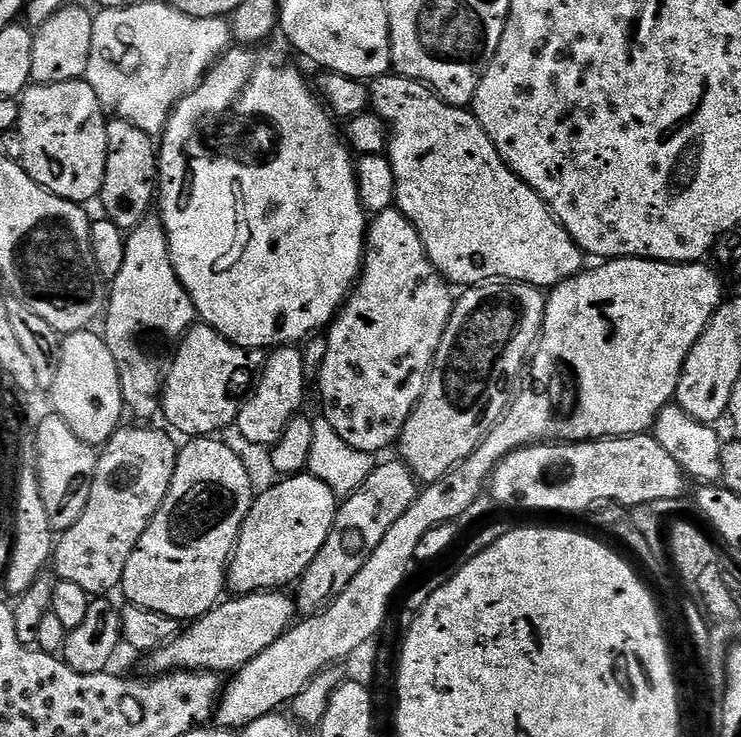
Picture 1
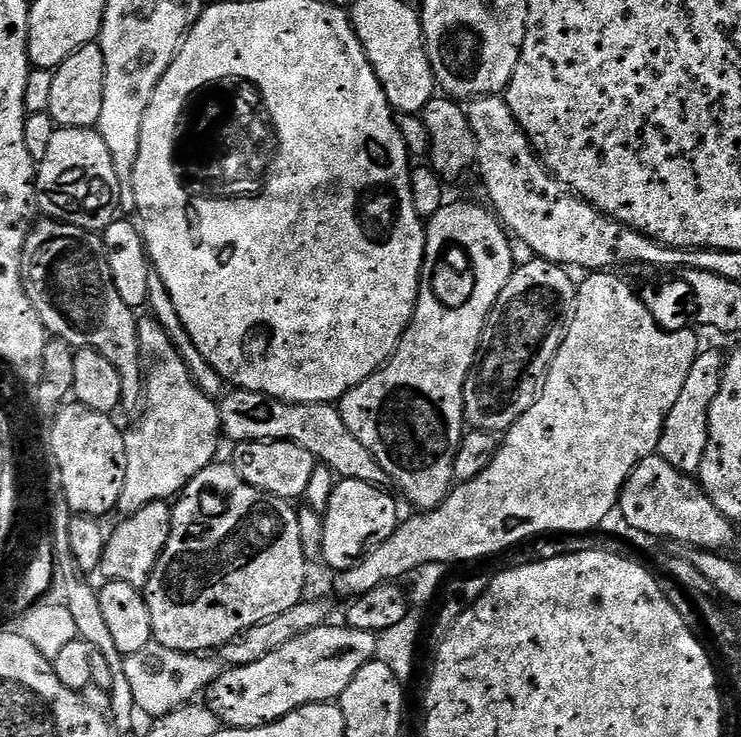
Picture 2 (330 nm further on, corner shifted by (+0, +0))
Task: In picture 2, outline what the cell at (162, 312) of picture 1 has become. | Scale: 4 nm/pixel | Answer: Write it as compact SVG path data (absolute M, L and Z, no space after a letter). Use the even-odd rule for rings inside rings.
M151 318L141 319L136 325L138 350L140 351L140 370L142 373L142 396L146 403L143 405L144 413L140 416L136 428L124 432L126 442L126 482L122 482L122 494L116 503L117 509L124 516L142 510L155 500L171 501L179 497L185 486L193 480L206 466L210 466L217 459L222 441L220 426L220 409L213 397L202 394L174 342L162 330L157 320Z

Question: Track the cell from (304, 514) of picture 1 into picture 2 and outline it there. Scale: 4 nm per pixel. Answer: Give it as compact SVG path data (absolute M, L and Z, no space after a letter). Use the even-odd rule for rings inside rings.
M340 480L330 494L329 504L322 513L324 533L322 534L321 557L323 563L336 568L337 573L345 572L364 559L372 549L377 548L396 525L401 523L402 515L396 509L396 500L378 484L367 484L357 480Z

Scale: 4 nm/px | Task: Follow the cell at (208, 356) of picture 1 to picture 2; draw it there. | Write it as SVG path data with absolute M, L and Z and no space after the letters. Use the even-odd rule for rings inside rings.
M245 388L229 391L219 401L220 426L225 437L232 442L263 442L266 440L288 440L291 444L302 446L302 450L310 450L310 454L321 464L328 467L340 480L357 480L367 484L381 486L389 483L386 470L378 466L378 458L350 434L346 422L342 422L342 414L336 404L287 404L285 400L275 400L266 394L251 392Z

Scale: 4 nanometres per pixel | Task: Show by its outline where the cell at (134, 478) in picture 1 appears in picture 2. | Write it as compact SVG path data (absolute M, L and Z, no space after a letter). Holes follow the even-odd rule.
M155 500L142 510L124 516L121 524L113 532L107 533L104 542L104 553L98 567L104 580L130 582L130 586L144 589L148 585L150 574L166 546L166 538L170 538L172 529L172 504L163 500Z

